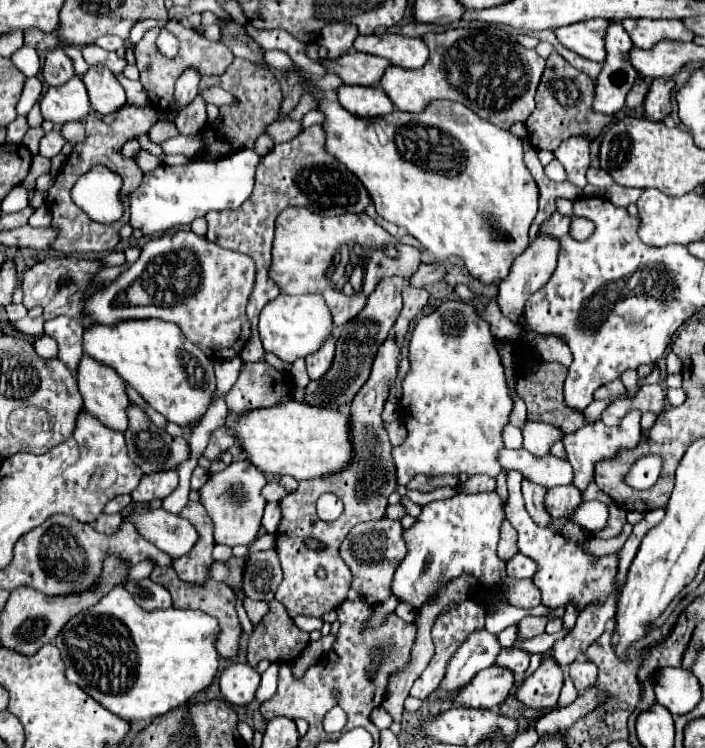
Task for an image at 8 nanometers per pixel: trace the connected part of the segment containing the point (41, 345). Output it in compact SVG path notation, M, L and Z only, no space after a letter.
M40 336L40 338L36 338L34 348L36 348L36 354L38 354L40 358L44 358L44 360L52 360L52 358L58 356L58 344L56 344L54 338L50 338L50 336Z

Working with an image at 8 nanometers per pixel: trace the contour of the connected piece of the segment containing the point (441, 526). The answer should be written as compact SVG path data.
M496 492L458 494L450 500L422 506L412 528L402 534L408 552L394 572L392 594L414 610L420 610L434 600L438 590L464 574L474 576L484 588L502 588L506 562L498 558L496 546L504 518L504 500Z

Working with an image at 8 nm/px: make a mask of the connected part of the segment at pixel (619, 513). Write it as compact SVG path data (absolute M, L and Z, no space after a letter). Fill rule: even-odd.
M610 504L608 510L610 510L608 526L602 532L596 532L594 534L598 538L612 538L612 536L616 536L622 530L622 526L626 524L626 510L622 510L618 504Z

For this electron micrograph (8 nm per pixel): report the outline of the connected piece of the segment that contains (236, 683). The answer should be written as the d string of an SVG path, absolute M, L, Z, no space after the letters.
M232 662L220 676L220 690L222 696L234 706L246 706L254 700L256 690L260 684L260 674L240 662Z

